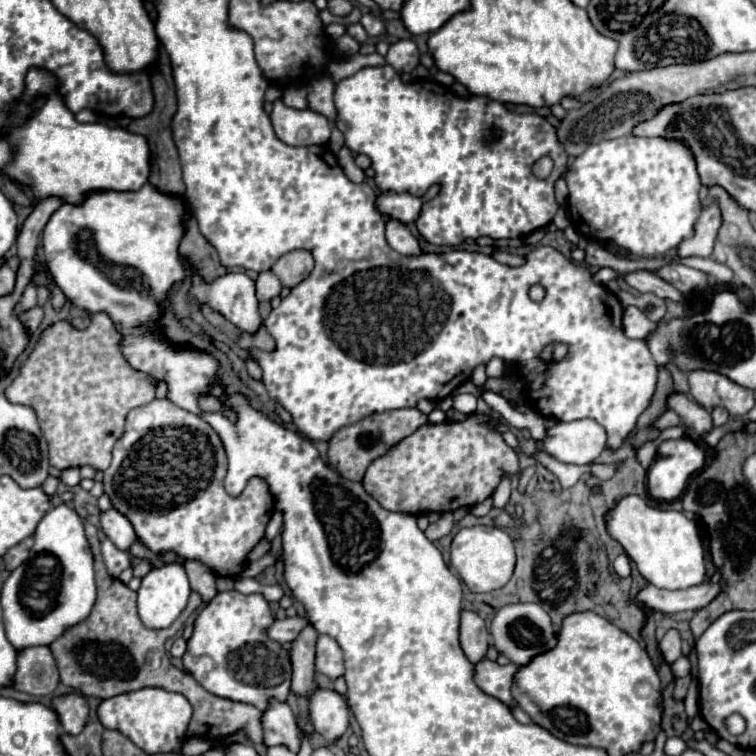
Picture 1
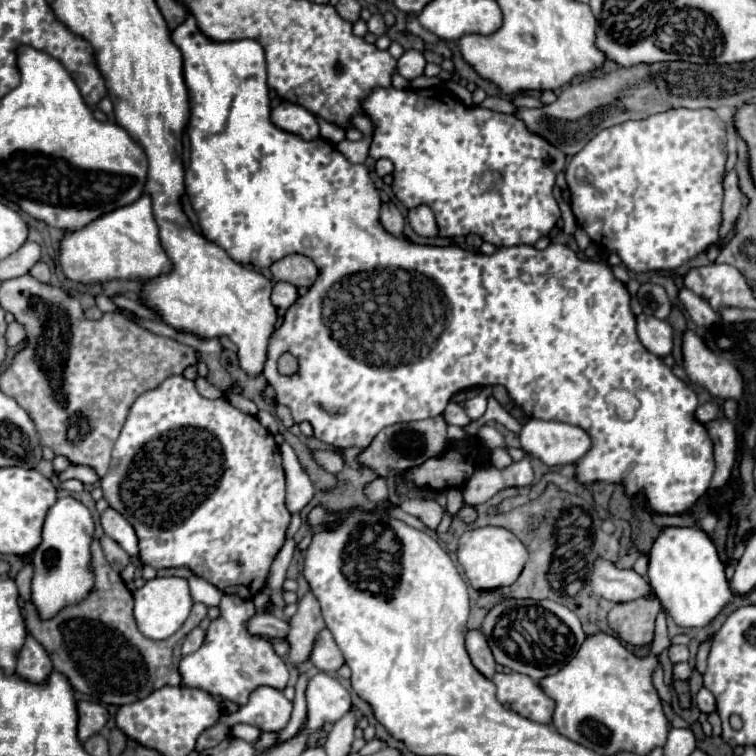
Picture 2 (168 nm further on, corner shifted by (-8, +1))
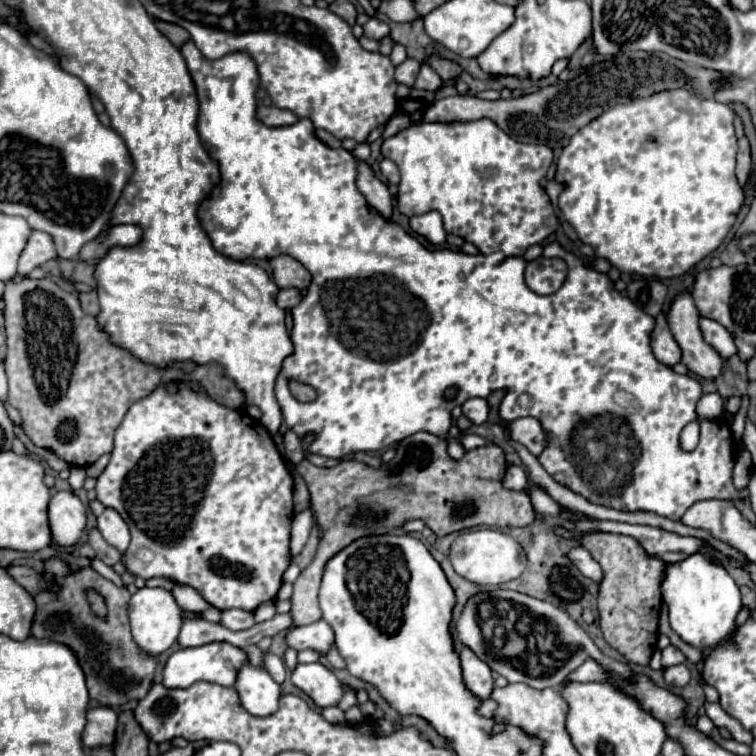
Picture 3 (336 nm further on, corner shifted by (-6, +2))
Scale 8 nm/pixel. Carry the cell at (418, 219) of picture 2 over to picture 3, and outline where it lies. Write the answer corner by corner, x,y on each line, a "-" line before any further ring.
429,211
429,213
423,213
423,215
417,215
417,217
411,217
411,229
425,237
429,243
433,245
441,245
445,243
445,229
443,229
443,221
441,221
441,215
437,211

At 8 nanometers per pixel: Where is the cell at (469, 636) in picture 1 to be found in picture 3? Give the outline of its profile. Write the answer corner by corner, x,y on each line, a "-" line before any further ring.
461,649
461,671
465,687
479,699
489,699
493,691
493,677
487,663
483,663
471,649

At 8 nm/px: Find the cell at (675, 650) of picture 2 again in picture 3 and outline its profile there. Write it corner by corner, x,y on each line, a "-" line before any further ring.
669,645
669,647
663,649
663,661
661,663
663,663
663,669
667,669
667,667
673,667
673,665
685,663
685,655
677,647

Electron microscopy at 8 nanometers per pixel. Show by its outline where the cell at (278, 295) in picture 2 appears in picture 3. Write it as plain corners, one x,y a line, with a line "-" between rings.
281,289
277,295
277,305
281,309
293,309
301,301
301,293
297,289

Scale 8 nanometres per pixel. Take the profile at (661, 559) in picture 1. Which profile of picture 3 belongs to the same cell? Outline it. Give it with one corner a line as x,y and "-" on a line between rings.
691,555
681,563
667,565
661,585
663,601
669,607
671,629
695,649
717,649
723,641
731,643
737,633
737,613
741,611
741,593
723,565
713,565
705,555

